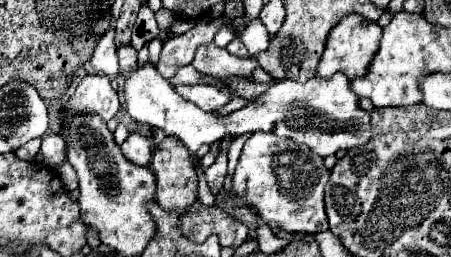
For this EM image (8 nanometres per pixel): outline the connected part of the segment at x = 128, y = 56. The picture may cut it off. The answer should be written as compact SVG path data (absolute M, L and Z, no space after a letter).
M128 45L128 49L118 49L118 57L120 57L120 75L124 69L136 65L136 49L132 49L132 45Z

